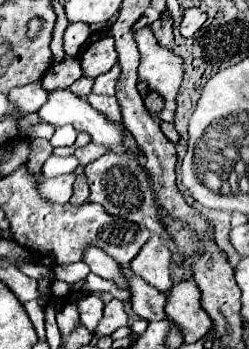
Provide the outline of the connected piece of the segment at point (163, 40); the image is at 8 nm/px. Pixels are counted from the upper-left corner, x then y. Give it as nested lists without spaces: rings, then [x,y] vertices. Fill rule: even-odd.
[[[156,20],[156,22],[150,24],[150,28],[152,28],[154,36],[158,38],[160,46],[168,46],[174,40],[174,36],[172,36],[172,20]]]

